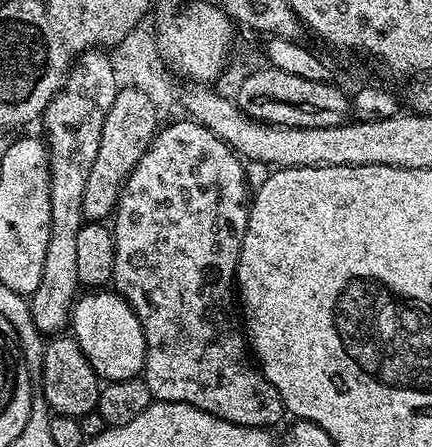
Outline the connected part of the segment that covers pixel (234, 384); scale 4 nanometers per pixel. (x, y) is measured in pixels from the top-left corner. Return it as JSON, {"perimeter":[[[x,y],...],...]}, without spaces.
{"perimeter":[[[192,118],[184,119],[166,128],[164,125],[158,131],[121,188],[111,220],[115,238],[115,270],[111,284],[133,307],[141,323],[145,335],[143,378],[154,401],[189,404],[232,424],[273,430],[281,419],[286,419],[285,404],[275,386],[271,386],[251,359],[235,307],[237,263],[249,221],[246,165],[210,128]]]}

